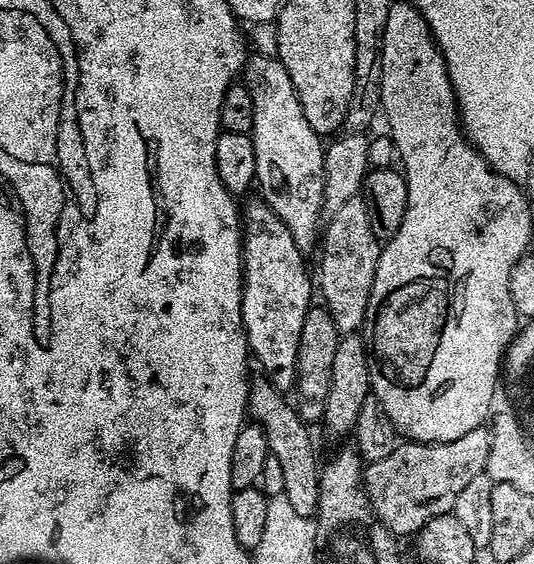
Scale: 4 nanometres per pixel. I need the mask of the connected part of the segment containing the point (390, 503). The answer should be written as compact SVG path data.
M481 426L470 430L470 434L462 434L462 438L454 438L454 442L438 442L437 444L418 444L415 442L400 442L387 458L378 458L378 462L368 464L364 469L364 493L368 495L368 501L372 507L374 515L381 520L383 524L392 532L392 535L397 538L415 537L422 526L426 526L426 522L430 522L430 518L438 518L439 516L449 515L455 509L458 502L458 494L462 494L462 489L469 484L474 478L478 478L478 474L484 471L486 466L486 458L490 458L490 431L487 427Z

